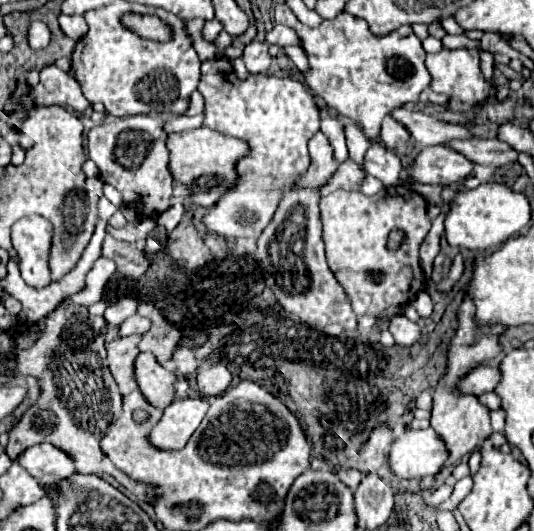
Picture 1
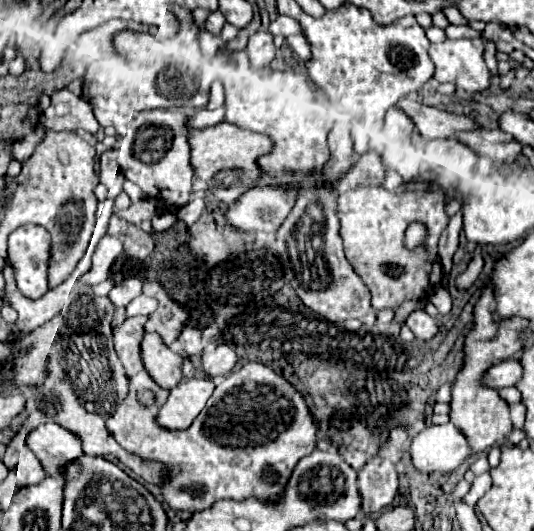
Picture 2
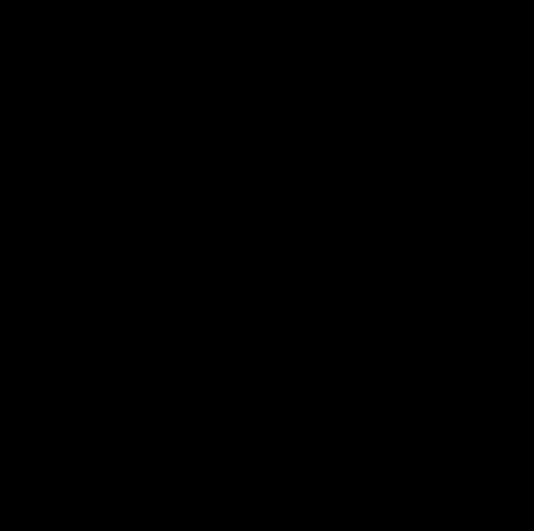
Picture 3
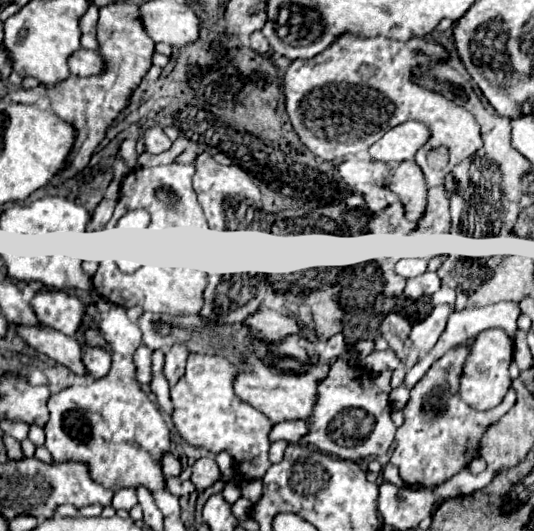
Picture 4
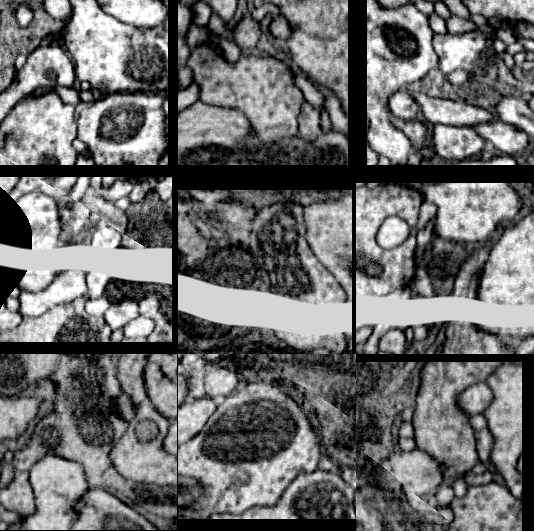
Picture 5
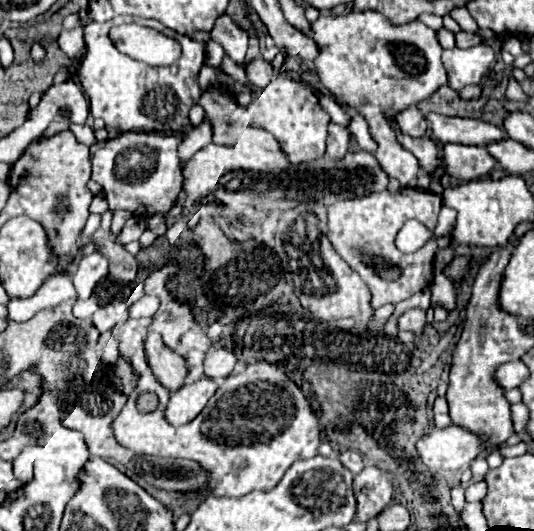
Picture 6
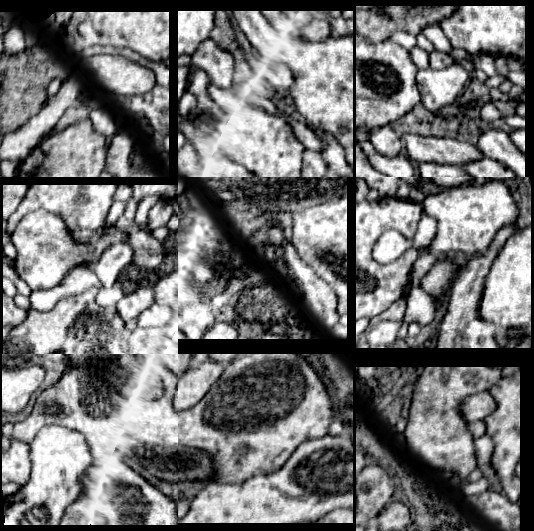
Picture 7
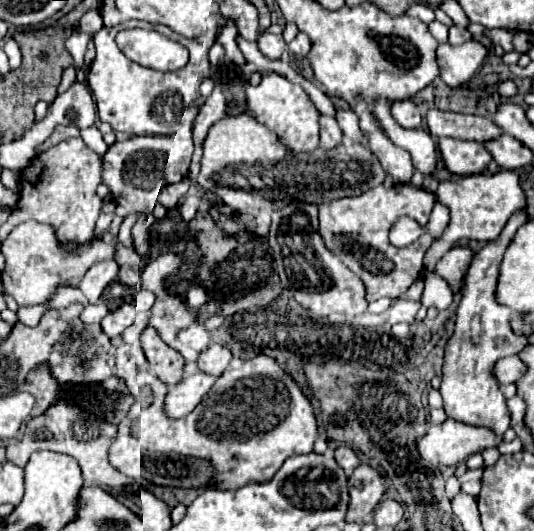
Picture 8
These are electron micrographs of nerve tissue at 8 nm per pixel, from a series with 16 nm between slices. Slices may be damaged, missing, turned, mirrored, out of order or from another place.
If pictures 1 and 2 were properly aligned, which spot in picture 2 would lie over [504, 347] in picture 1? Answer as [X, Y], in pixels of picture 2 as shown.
[523, 342]

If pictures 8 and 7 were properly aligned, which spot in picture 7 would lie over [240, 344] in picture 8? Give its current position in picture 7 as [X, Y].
[247, 322]

